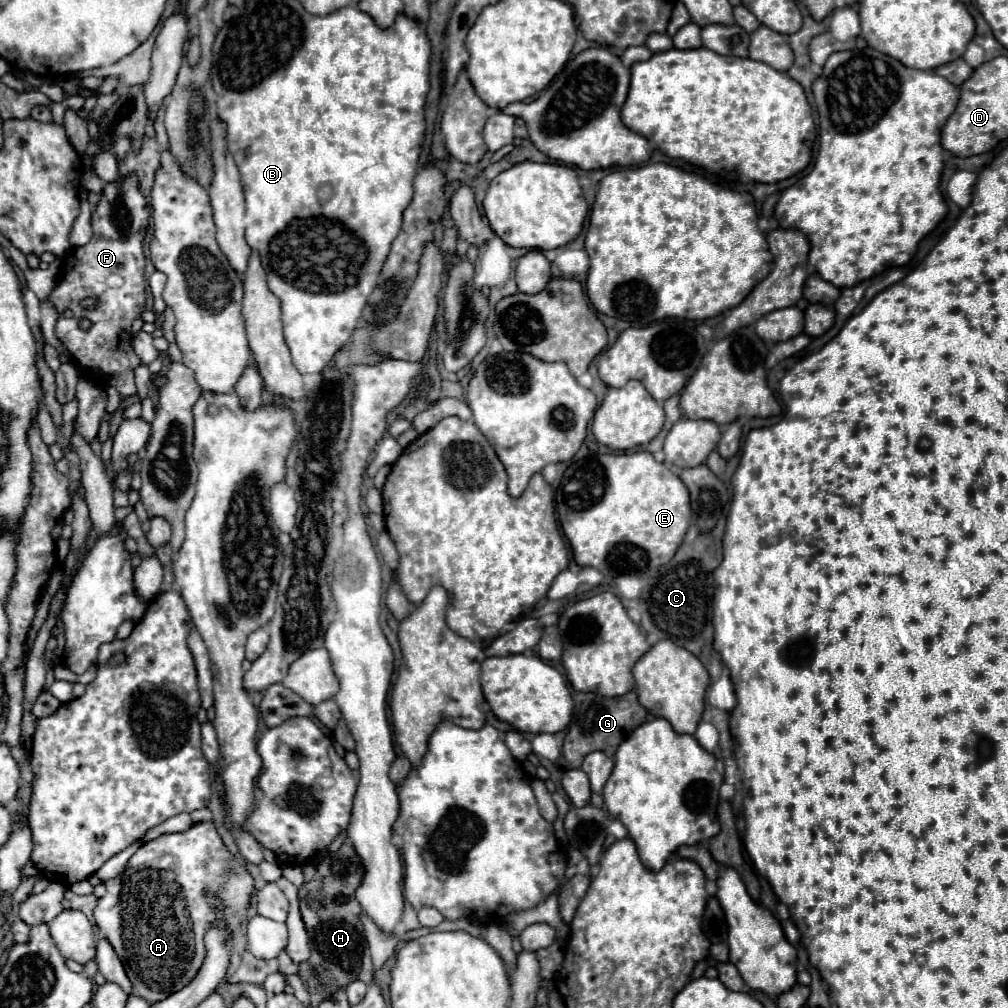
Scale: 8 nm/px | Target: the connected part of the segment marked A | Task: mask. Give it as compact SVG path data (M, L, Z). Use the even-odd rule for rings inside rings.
M194 823L184 833L164 833L154 841L144 843L138 853L130 859L128 869L118 877L106 881L106 895L98 901L94 909L94 921L100 929L100 935L110 941L116 955L120 957L128 977L132 977L134 993L148 1003L164 1001L172 993L184 989L184 985L192 983L192 977L200 971L204 963L204 933L210 927L220 927L226 935L234 935L240 927L244 913L250 909L250 899L254 895L254 879L246 871L244 861L234 857L224 845L216 825ZM172 871L174 881L166 879L162 873ZM208 897L216 897L220 907L214 907Z

